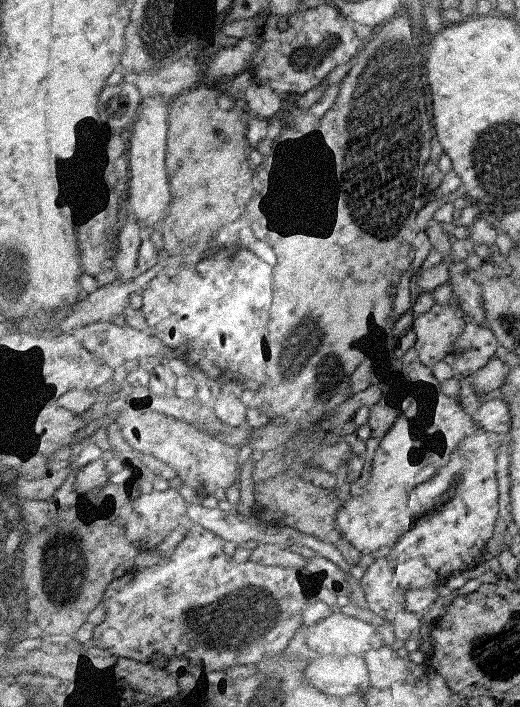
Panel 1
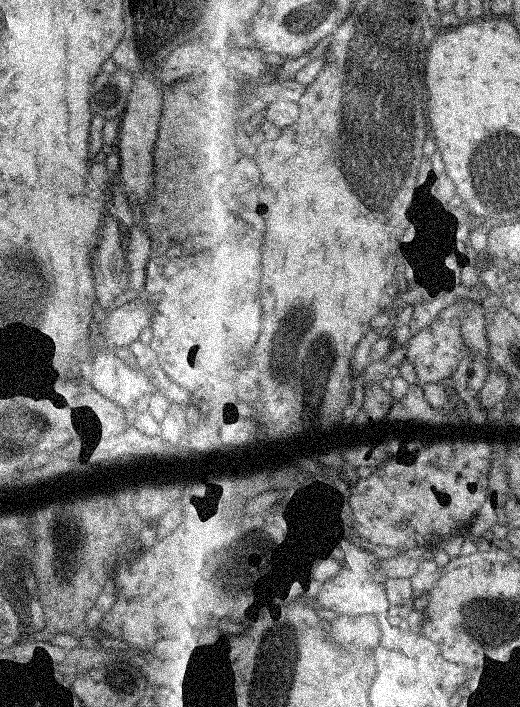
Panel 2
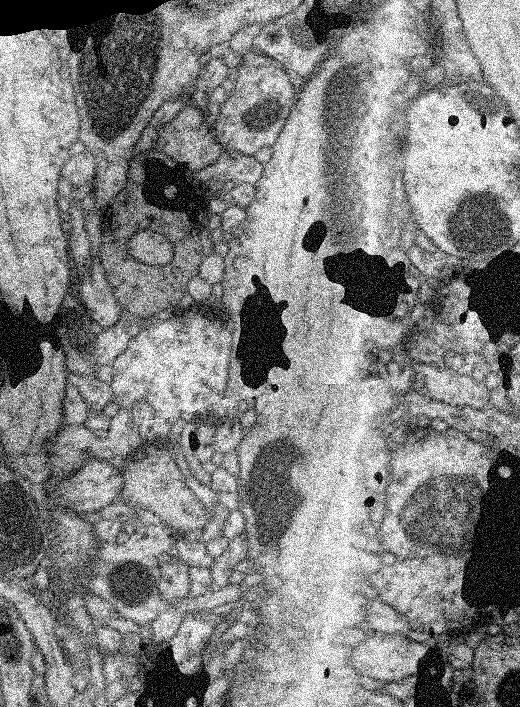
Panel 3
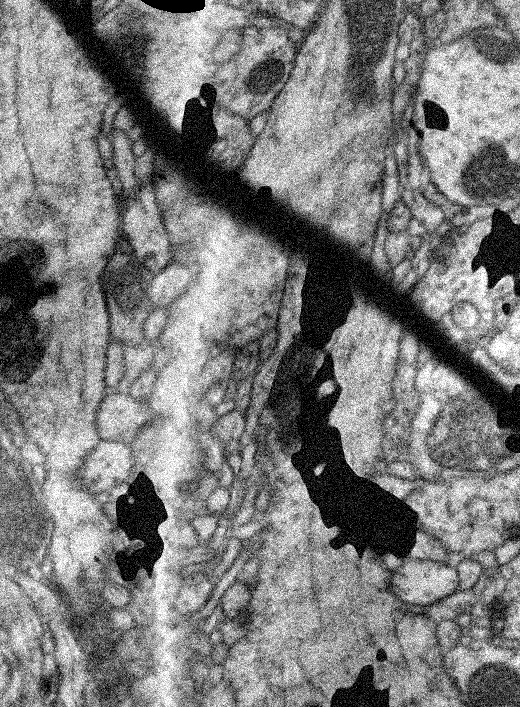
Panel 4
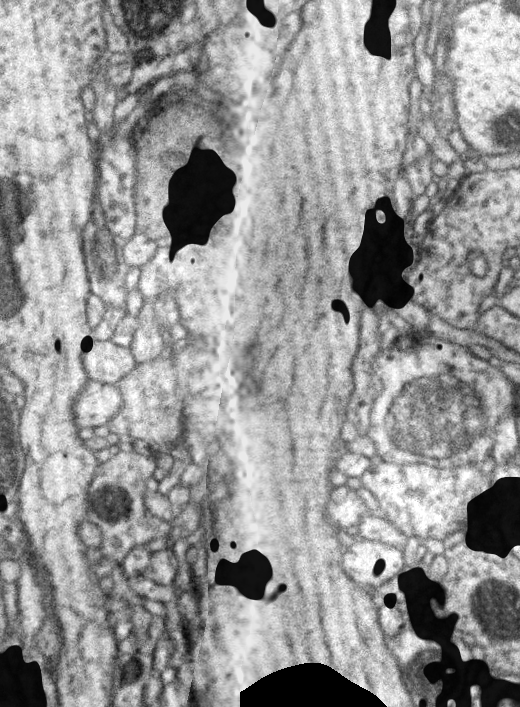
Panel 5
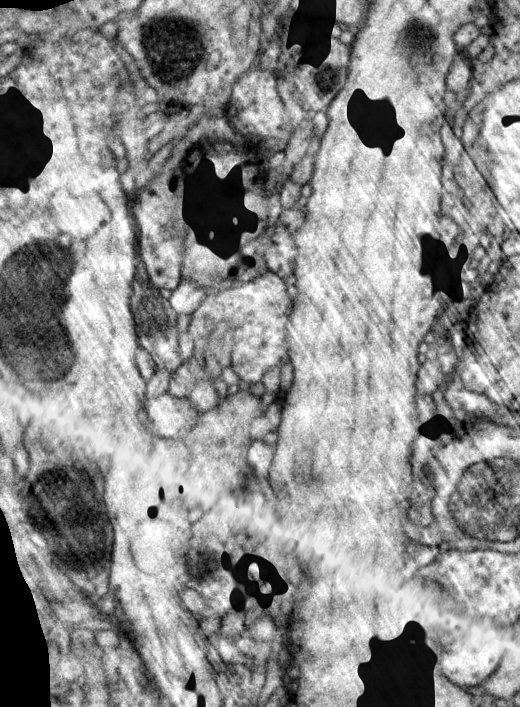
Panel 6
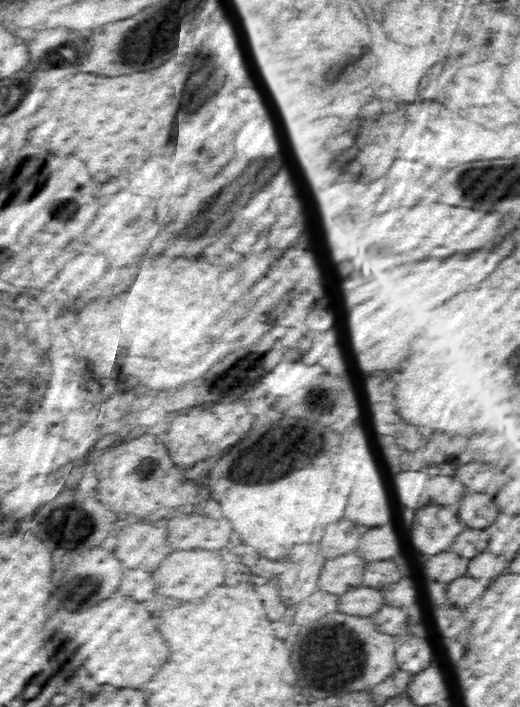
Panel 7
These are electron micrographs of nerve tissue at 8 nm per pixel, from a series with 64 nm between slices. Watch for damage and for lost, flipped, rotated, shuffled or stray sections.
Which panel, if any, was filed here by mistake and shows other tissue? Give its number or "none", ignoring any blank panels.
7

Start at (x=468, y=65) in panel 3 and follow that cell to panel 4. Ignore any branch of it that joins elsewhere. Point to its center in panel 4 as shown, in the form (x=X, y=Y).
(x=466, y=10)

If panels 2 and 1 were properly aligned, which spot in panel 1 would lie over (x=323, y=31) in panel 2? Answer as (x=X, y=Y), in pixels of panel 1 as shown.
(x=331, y=68)

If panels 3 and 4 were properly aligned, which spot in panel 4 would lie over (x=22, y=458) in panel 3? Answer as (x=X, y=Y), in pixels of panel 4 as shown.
(x=56, y=432)

